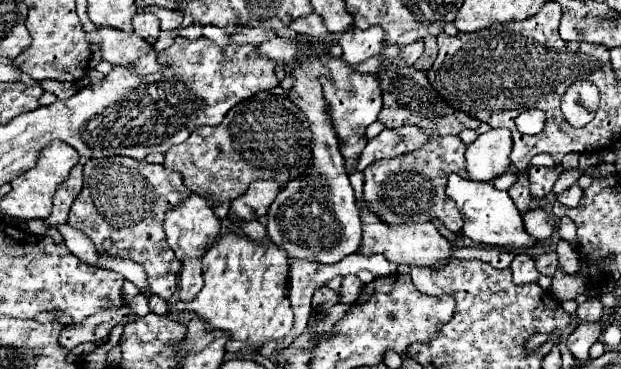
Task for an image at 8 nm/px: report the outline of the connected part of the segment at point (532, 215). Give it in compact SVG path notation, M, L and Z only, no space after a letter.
M538 207L538 209L530 209L524 215L524 225L526 225L526 231L532 237L536 237L536 239L542 241L542 239L548 239L554 233L558 221L552 217L552 213L548 213L548 211L544 211L544 209Z

